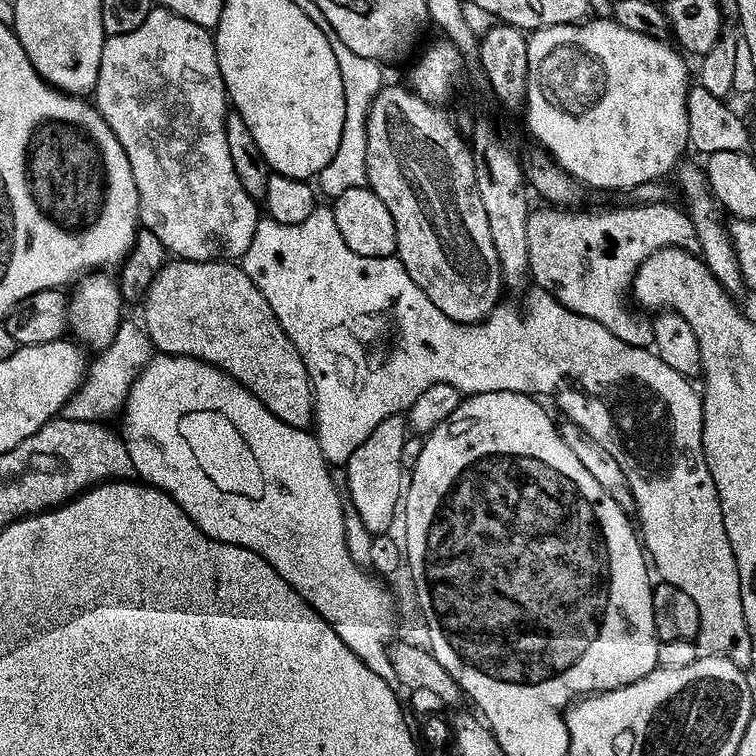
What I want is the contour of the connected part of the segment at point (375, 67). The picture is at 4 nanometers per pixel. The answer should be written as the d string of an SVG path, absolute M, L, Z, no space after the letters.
M322 15L315 17L317 26L326 34L326 42L330 42L330 50L334 50L334 58L338 58L338 74L342 74L342 98L346 98L346 118L342 122L342 138L338 138L338 150L334 150L334 158L326 162L320 172L319 191L325 192L328 198L335 198L344 190L354 187L365 187L368 183L366 174L366 118L374 98L380 89L385 87L384 72L379 63L370 58L362 58L362 54L354 54L346 42L342 42L340 33Z

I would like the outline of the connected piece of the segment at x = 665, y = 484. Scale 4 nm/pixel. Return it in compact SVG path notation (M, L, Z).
M317 206L312 209L303 222L300 224L279 224L267 218L261 219L260 224L254 230L254 238L242 258L244 273L252 279L254 286L270 302L270 310L278 318L282 330L294 342L302 362L306 366L308 380L312 384L312 411L314 413L314 435L318 446L322 450L325 460L329 465L347 465L350 454L354 454L356 447L366 438L370 438L370 430L378 426L378 422L386 422L386 418L399 416L407 413L412 404L422 393L432 384L449 384L460 391L461 394L477 396L487 392L523 392L525 394L539 394L541 397L552 396L556 392L556 404L564 411L563 415L572 420L602 450L608 451L614 462L622 466L622 474L628 479L628 485L632 487L632 497L636 503L634 509L635 519L638 521L638 532L642 537L643 547L650 557L651 567L660 575L659 579L670 586L678 586L678 590L683 590L694 598L694 606L698 608L698 618L700 619L700 633L695 638L695 645L700 656L725 656L734 663L741 666L748 666L752 660L754 646L750 642L750 634L746 626L746 618L742 614L742 594L740 593L740 579L738 578L738 566L734 562L734 554L730 550L730 538L726 538L726 526L722 522L722 506L718 498L718 490L710 478L710 470L706 466L704 457L704 447L702 446L702 406L704 401L691 379L678 370L670 370L666 362L656 355L655 351L647 348L635 348L622 338L610 334L606 326L594 322L594 318L586 318L582 314L572 312L566 306L562 306L545 288L529 287L523 293L524 309L519 312L512 304L497 303L492 309L492 313L478 324L463 324L454 322L454 318L446 318L418 286L414 286L414 278L406 274L402 262L396 259L395 255L383 256L382 258L366 258L362 254L354 254L346 242L342 242L342 234L338 234L338 225L334 220L331 207Z

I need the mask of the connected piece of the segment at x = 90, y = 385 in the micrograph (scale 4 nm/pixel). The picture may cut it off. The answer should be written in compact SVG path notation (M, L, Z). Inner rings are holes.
M122 322L118 326L118 334L110 342L110 346L99 353L96 361L87 365L84 379L80 381L80 387L76 393L64 403L62 409L63 419L74 422L94 422L103 424L111 421L111 416L121 415L124 403L128 401L128 395L132 384L140 377L141 370L152 359L154 349L148 333L139 323L128 324Z

